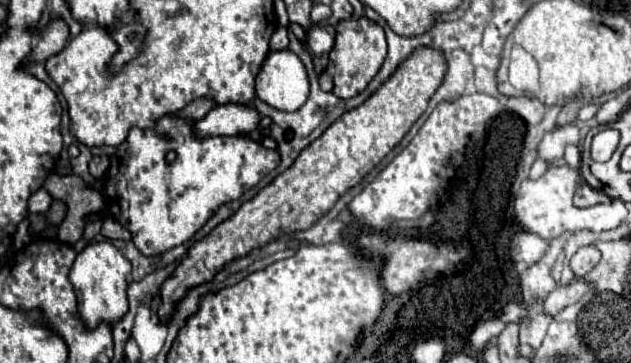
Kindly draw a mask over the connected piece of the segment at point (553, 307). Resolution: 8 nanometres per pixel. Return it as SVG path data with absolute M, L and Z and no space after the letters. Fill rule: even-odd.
M579 279L575 283L569 283L569 285L561 285L557 289L553 289L549 293L549 297L545 299L543 303L543 309L545 313L549 315L557 315L561 309L565 309L567 305L571 303L577 303L583 299L583 295L591 293L591 281L585 281L585 279Z

